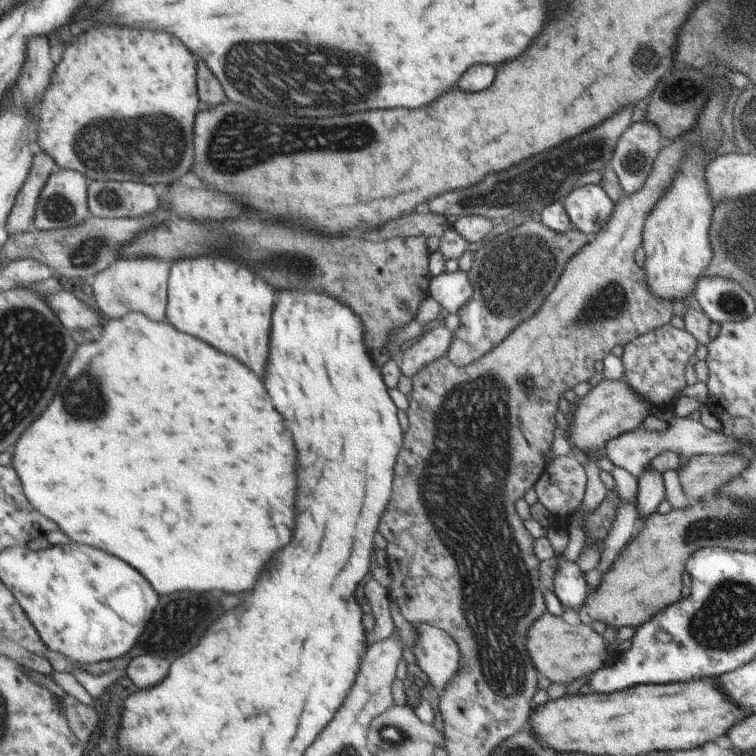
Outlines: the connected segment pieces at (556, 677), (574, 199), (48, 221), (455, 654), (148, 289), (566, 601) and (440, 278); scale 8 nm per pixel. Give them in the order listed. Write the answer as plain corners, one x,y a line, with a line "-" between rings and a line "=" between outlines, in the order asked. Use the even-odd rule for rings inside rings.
551,613
543,614
534,625
531,626
526,644
531,656
531,661
536,665
536,670
544,674
551,682
558,682
568,685
576,678
582,678
598,668
602,669
604,664
604,638
596,634
590,626
580,623
572,626
562,617
557,617
-
562,654
564,666
558,666
558,656
=
600,184
574,187
562,204
574,228
589,237
599,233
615,212
615,202
=
76,169
56,171
42,191
42,198
37,210
37,226
40,231
48,231
82,224
91,216
91,180
=
418,623
412,653
428,682
441,691
460,673
462,654
455,639
435,626
=
128,259
116,261
110,268
93,278
94,297
97,306
108,319
123,319
128,313
146,313
158,322
168,322
169,282
171,267
166,259
=
557,560
552,590
563,607
578,610
587,600
591,588
586,583
584,575
577,561
=
458,270
432,277
430,297
449,313
459,313
473,296
473,288
467,272

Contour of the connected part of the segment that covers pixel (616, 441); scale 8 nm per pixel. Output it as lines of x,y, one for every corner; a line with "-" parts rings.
697,416
674,417
666,431
647,431
642,426
634,431
621,434
608,441
606,456
616,467
622,467
638,478
649,466
650,461
664,451
672,451
678,456
692,458
700,455
728,455
738,452
740,446
734,436
725,436
722,432
707,429

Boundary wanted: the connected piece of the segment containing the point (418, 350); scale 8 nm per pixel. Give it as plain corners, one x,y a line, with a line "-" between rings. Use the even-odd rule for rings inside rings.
446,325
424,329
422,336
402,353
401,374
410,379
428,362
446,354
452,342
453,332
448,330

